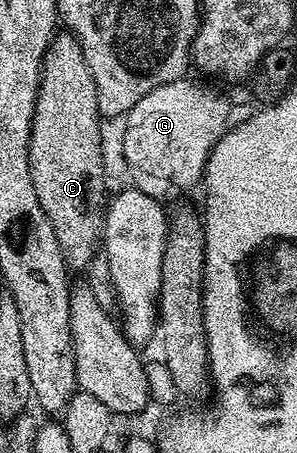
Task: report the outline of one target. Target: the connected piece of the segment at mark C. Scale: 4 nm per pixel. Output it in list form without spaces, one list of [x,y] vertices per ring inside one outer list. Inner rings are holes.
[[[61,30],[54,35],[45,51],[45,61],[41,67],[41,85],[37,91],[33,129],[29,139],[29,165],[31,182],[35,186],[35,198],[43,206],[43,214],[55,230],[55,238],[61,247],[66,269],[74,273],[84,273],[93,255],[99,251],[105,227],[105,156],[103,147],[103,117],[97,105],[95,78],[87,66],[87,58],[81,49],[81,42],[68,30]]]

